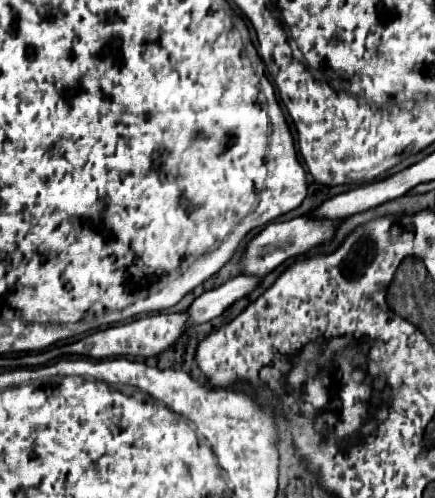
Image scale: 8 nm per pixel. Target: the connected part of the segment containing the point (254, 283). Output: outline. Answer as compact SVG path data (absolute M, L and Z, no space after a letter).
M241 274L237 278L227 280L223 286L209 290L205 294L201 294L189 312L189 324L201 324L201 322L209 322L217 316L221 316L229 306L233 306L237 300L245 298L247 294L251 294L259 284L263 282L263 276L249 276L249 274Z

